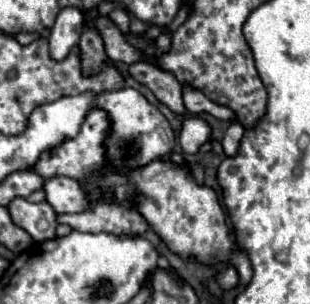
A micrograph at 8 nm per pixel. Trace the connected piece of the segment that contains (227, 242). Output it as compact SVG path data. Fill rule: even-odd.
M91 108L79 134L75 138L65 138L59 146L45 150L31 170L35 170L45 180L55 176L69 176L77 180L87 194L87 200L91 200L93 204L131 202L171 252L175 252L183 260L193 260L207 266L229 264L239 274L239 288L245 288L251 282L253 268L249 258L239 250L237 242L231 236L217 192L211 186L199 186L185 166L179 166L171 160L153 160L143 168L121 174L119 170L111 168L107 160L105 140L109 132L109 114L103 108Z

